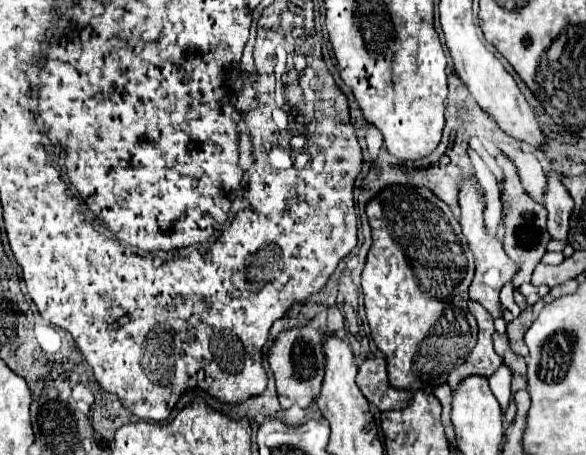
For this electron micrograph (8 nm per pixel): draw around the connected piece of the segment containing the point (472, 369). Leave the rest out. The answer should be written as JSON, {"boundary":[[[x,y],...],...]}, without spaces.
{"boundary":[[[469,299],[469,310],[477,321],[478,340],[465,364],[449,374],[447,384],[451,386],[451,390],[455,390],[459,382],[469,376],[491,376],[503,362],[503,358],[493,350],[494,318],[475,300]]]}

